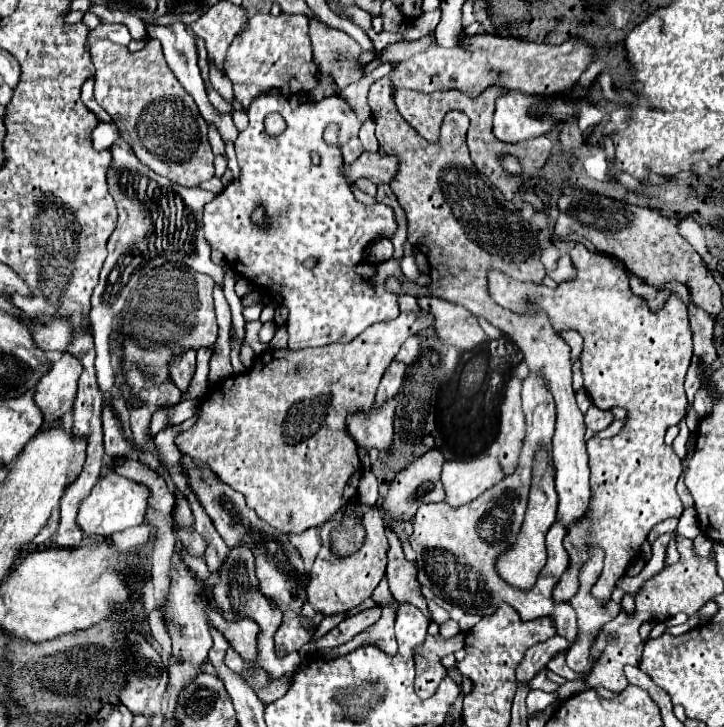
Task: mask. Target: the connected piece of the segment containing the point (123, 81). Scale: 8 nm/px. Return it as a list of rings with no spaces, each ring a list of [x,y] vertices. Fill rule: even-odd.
[[[99,39],[90,49],[90,57],[96,69],[96,101],[112,115],[122,139],[130,143],[136,157],[154,173],[182,187],[198,187],[202,181],[212,179],[214,153],[208,141],[208,125],[198,113],[194,99],[174,79],[158,39],[152,39],[138,53]]]

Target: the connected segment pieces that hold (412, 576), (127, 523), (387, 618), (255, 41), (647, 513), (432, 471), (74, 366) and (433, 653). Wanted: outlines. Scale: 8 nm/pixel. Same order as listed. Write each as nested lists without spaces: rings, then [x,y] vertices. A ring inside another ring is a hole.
[[[386,527],[386,537],[388,537],[388,567],[386,567],[386,573],[388,573],[388,583],[390,583],[390,591],[392,595],[396,597],[396,601],[410,601],[414,603],[424,615],[426,619],[432,623],[432,615],[428,611],[428,605],[426,605],[426,599],[422,597],[422,591],[420,591],[420,581],[418,581],[418,569],[414,563],[410,563],[402,551],[402,543],[398,539],[398,535]]]
[[[110,473],[108,477],[100,479],[94,485],[90,497],[82,501],[82,507],[78,511],[78,525],[88,535],[106,535],[106,537],[112,533],[118,533],[118,531],[126,531],[136,525],[144,525],[150,495],[152,493],[146,485],[140,485],[136,481],[130,481],[126,477]]]
[[[392,603],[384,605],[380,621],[376,621],[372,627],[358,633],[352,641],[348,641],[348,643],[344,643],[336,649],[322,651],[324,659],[332,659],[332,657],[338,657],[338,655],[350,653],[350,651],[354,651],[356,647],[360,647],[364,643],[376,643],[382,651],[394,655],[398,651],[398,641],[396,641],[396,635],[394,635],[394,619],[396,619],[396,609],[392,607]]]
[[[256,13],[248,19],[242,33],[238,33],[238,39],[232,41],[224,69],[234,85],[234,97],[244,107],[248,107],[258,93],[268,89],[280,89],[286,97],[312,91],[318,83],[318,67],[312,61],[306,15],[280,13],[272,17],[270,13]]]
[[[576,245],[570,251],[572,263],[578,269],[576,279],[570,283],[560,283],[556,289],[542,289],[542,287],[530,287],[522,283],[514,283],[514,279],[502,275],[500,271],[492,271],[488,275],[488,287],[494,295],[496,303],[502,303],[504,307],[510,307],[512,311],[524,311],[524,309],[544,309],[548,311],[554,329],[558,331],[578,331],[584,339],[584,351],[580,355],[582,363],[582,375],[584,375],[584,387],[590,397],[590,401],[596,407],[622,407],[626,409],[626,425],[622,431],[610,439],[590,439],[586,443],[588,459],[590,459],[590,485],[592,485],[592,499],[586,515],[574,523],[570,523],[566,537],[564,537],[564,549],[568,551],[570,565],[560,577],[558,585],[552,591],[554,603],[570,601],[578,587],[580,587],[580,569],[590,559],[590,549],[600,547],[606,553],[604,569],[598,581],[592,587],[592,597],[598,601],[610,601],[610,595],[616,587],[616,581],[626,573],[626,569],[640,557],[640,547],[646,541],[648,533],[654,525],[670,519],[680,517],[684,507],[680,501],[680,495],[676,493],[676,481],[682,473],[680,457],[674,453],[672,445],[664,443],[666,429],[670,425],[676,425],[684,413],[686,413],[686,393],[684,393],[684,375],[690,365],[692,357],[692,335],[688,325],[688,309],[678,297],[668,297],[664,307],[658,313],[652,313],[644,299],[632,293],[628,275],[622,265],[616,265],[610,257],[592,253],[584,245]],[[652,443],[652,459],[640,459],[638,449]]]
[[[432,449],[428,453],[424,453],[420,459],[416,459],[414,463],[410,463],[398,477],[396,481],[392,483],[384,503],[382,503],[382,511],[386,511],[390,517],[394,519],[402,519],[406,521],[408,517],[414,517],[416,509],[422,505],[422,503],[436,503],[436,501],[444,501],[446,493],[444,493],[444,487],[442,487],[442,481],[440,481],[440,473],[442,473],[442,467],[444,467],[446,459],[442,455],[442,451],[438,449]]]
[[[62,353],[62,357],[52,363],[52,369],[36,385],[34,401],[44,413],[46,423],[54,423],[64,417],[74,407],[78,379],[82,375],[82,363],[72,353]]]
[[[462,632],[450,639],[444,639],[440,635],[426,637],[426,643],[418,647],[418,651],[414,651],[416,671],[418,671],[414,687],[420,697],[430,697],[434,693],[434,687],[438,687],[438,683],[446,675],[446,669],[440,665],[440,659],[450,653],[456,653],[464,646],[465,634]]]

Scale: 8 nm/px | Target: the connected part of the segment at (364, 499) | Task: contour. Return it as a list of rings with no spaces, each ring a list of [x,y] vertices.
[[[366,471],[360,479],[360,489],[358,489],[358,501],[362,505],[376,505],[378,503],[378,479],[372,471]]]

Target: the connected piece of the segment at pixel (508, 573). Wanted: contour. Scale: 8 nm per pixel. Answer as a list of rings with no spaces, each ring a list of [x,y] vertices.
[[[540,451],[540,455],[536,455],[536,463],[534,463],[532,489],[530,489],[528,511],[526,511],[524,523],[522,523],[522,531],[518,535],[518,541],[512,545],[512,549],[506,551],[504,555],[500,555],[500,559],[496,563],[498,573],[502,575],[504,581],[510,581],[510,585],[514,585],[518,589],[532,587],[532,583],[536,581],[538,573],[542,571],[542,567],[546,563],[544,537],[546,537],[546,531],[550,529],[550,525],[556,521],[556,513],[558,513],[558,495],[554,489],[554,469],[548,465],[546,451]]]

